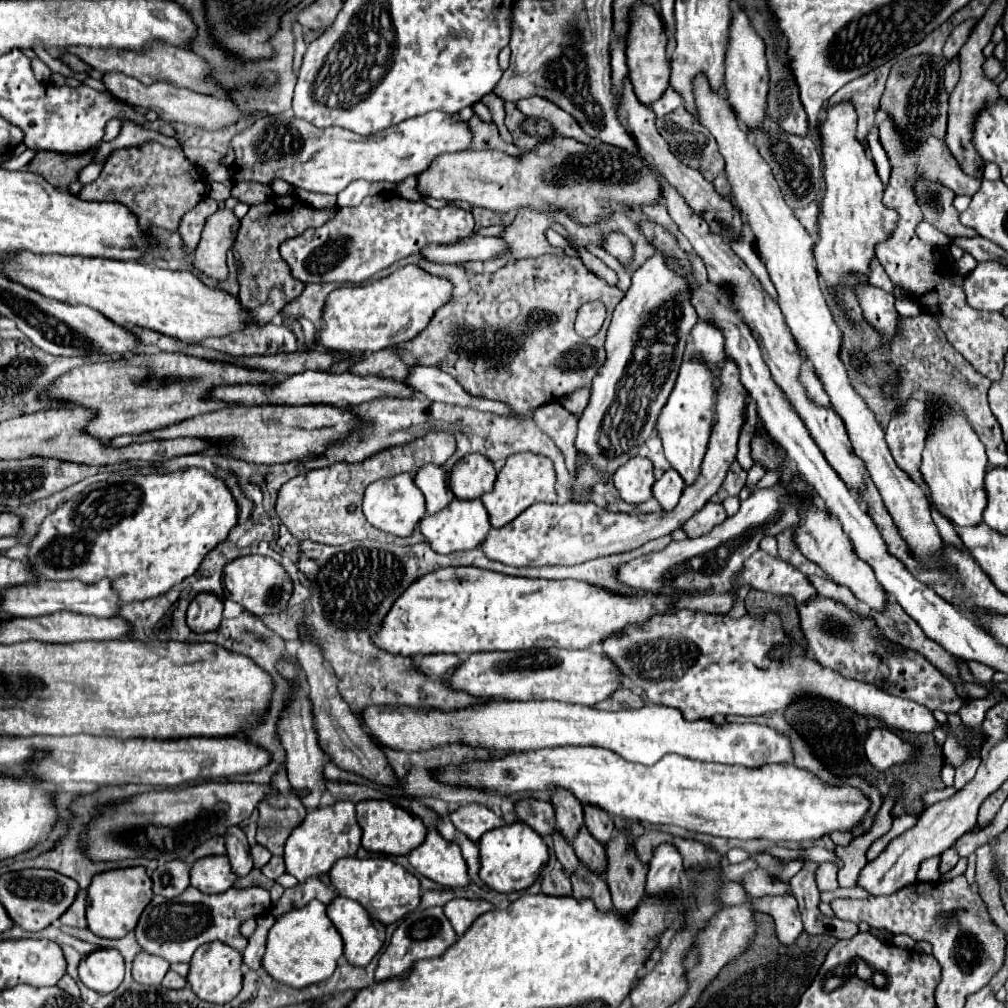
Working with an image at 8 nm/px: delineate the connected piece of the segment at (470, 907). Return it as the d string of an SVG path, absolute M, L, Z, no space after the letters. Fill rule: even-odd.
M453 899L453 901L449 901L443 909L445 909L445 915L447 915L447 919L451 921L455 933L461 937L461 935L469 929L469 925L471 925L479 915L491 911L493 905L487 903L487 901L483 901L483 903L473 903L471 899Z

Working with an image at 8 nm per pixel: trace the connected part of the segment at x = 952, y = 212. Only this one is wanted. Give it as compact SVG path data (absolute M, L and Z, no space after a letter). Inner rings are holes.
M919 177L913 185L913 193L917 197L917 203L921 205L923 221L931 223L939 231L943 231L947 237L975 237L977 235L973 229L961 225L959 213L953 207L955 193L951 189L945 189L945 185Z

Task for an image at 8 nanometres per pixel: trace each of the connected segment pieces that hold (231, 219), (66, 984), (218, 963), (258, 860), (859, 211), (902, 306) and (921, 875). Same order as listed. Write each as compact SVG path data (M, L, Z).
M227 207L213 213L213 217L209 217L209 221L205 223L203 237L195 249L193 265L213 279L219 279L219 281L225 279L227 251L233 247L239 225L241 221Z
M67 973L58 981L57 987L65 992L67 991L67 993L71 993L73 997L79 997L79 987L77 987L77 983Z
M215 941L215 943L207 943L201 945L193 959L191 959L191 969L187 975L187 983L191 985L193 993L197 993L197 997L201 997L201 1001L209 1001L209 1003L229 1003L239 991L241 991L241 981L243 981L243 973L241 973L241 953L235 951L233 947Z
M253 845L251 847L251 857L253 857L253 867L261 869L271 859L271 853L265 847L261 847L261 845Z
M841 101L823 111L819 137L825 193L819 217L819 243L813 247L813 251L817 271L831 287L853 271L863 275L869 273L869 263L875 255L873 247L889 237L895 227L893 223L897 221L897 213L889 211L881 203L885 185L881 183L867 149L857 141L857 113L849 101Z
M913 298L896 299L895 308L900 315L915 317L923 313L923 308Z
M931 857L931 859L925 859L919 867L919 873L917 873L917 879L919 881L939 881L941 873L937 871L937 865L939 865L939 857Z

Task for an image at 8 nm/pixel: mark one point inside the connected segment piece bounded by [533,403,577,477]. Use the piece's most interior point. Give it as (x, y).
(560, 425)

